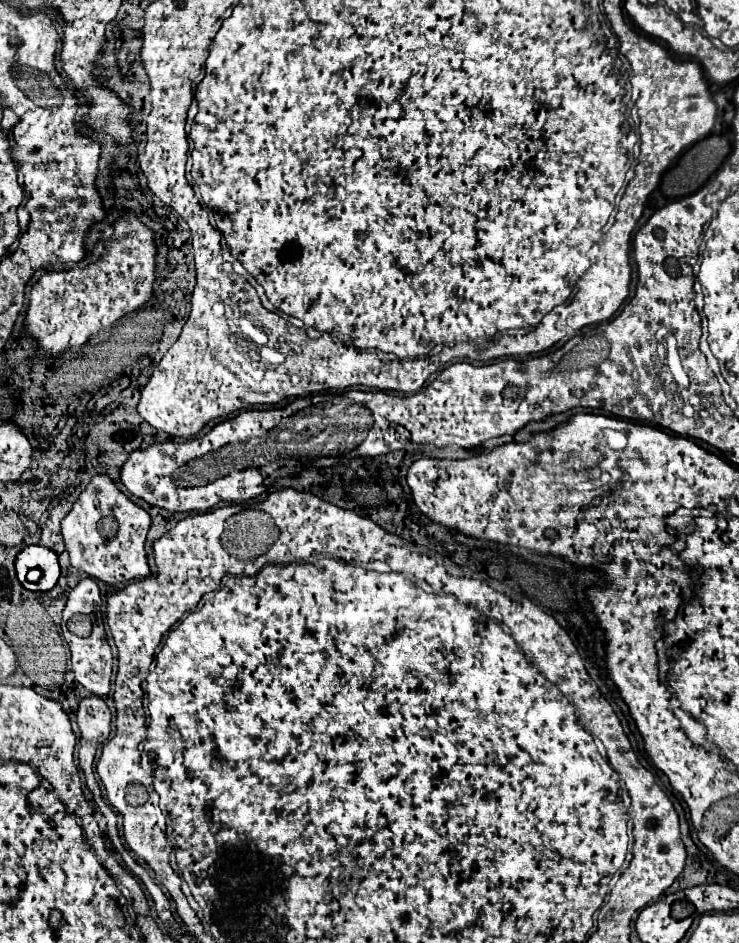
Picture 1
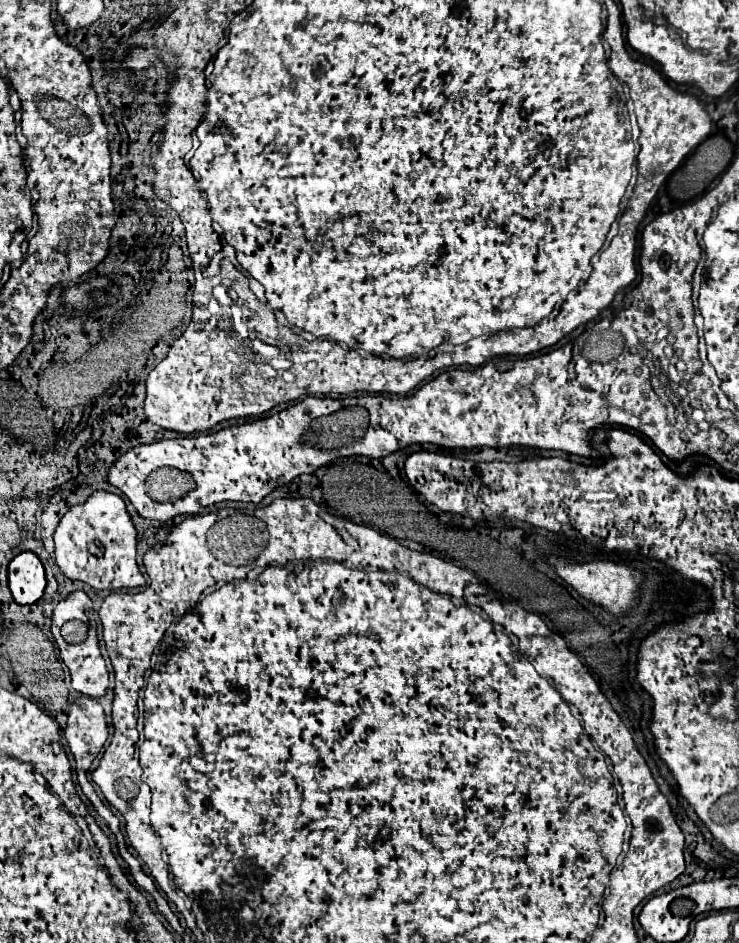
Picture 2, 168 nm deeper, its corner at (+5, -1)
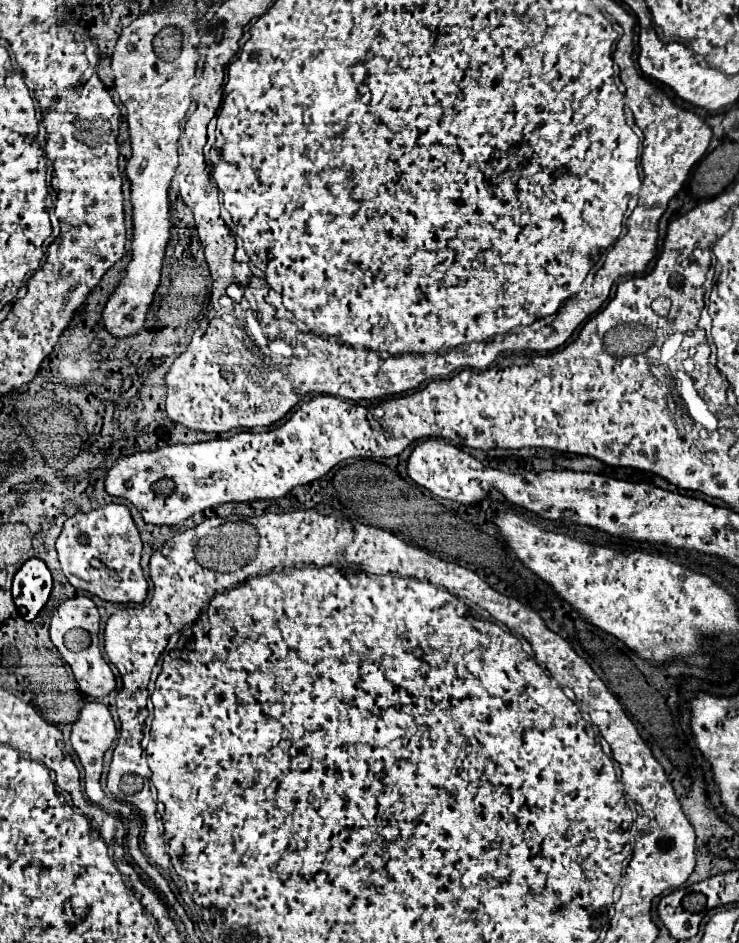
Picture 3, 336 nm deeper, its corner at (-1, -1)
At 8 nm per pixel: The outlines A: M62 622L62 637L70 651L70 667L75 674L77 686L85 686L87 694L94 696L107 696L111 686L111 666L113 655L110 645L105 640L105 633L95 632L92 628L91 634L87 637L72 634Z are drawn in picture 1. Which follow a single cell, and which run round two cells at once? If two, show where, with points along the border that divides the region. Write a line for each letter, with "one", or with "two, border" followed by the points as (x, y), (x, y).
A: one

